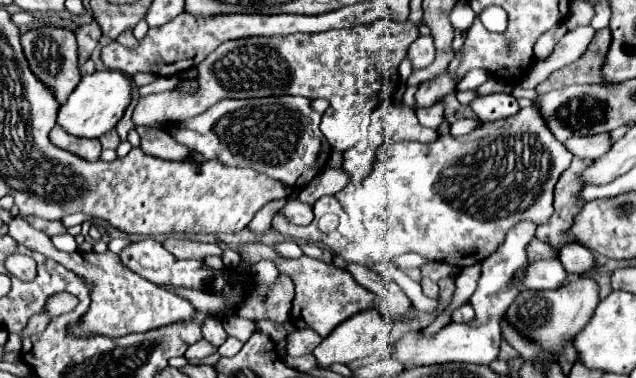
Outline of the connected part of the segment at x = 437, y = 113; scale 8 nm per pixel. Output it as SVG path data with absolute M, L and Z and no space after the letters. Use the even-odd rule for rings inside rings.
M439 100L437 104L429 106L429 108L419 108L417 110L417 118L423 126L429 126L433 130L437 130L437 126L443 120L443 100Z

